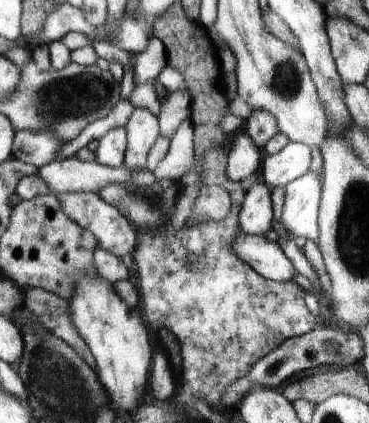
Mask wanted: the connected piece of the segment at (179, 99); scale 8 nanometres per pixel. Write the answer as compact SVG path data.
M181 86L176 92L168 92L168 100L162 106L158 114L159 132L171 140L178 129L178 126L186 118L191 118L192 94L186 86Z

